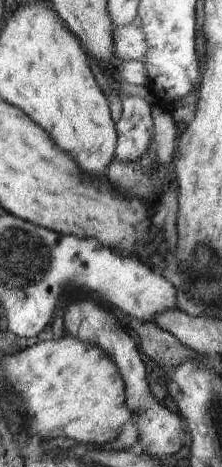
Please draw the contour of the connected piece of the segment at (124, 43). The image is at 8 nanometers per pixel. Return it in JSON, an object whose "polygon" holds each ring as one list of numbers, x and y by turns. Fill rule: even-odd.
{"polygon":[[133,24,116,26,114,28,113,43,118,61,143,61,147,48,141,31,141,27]]}

